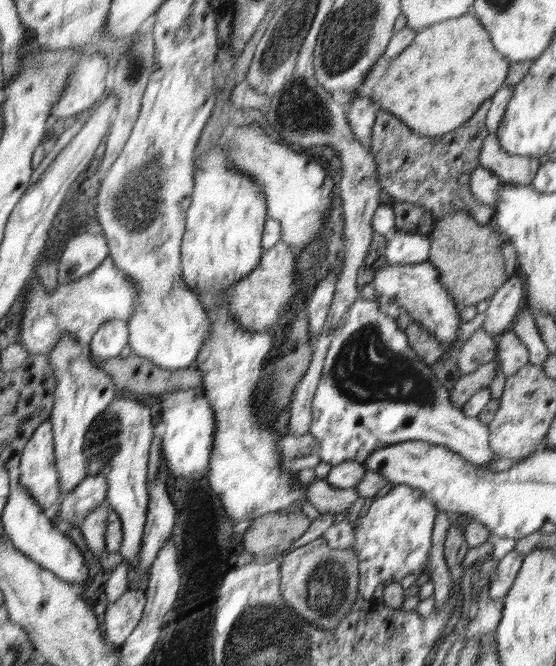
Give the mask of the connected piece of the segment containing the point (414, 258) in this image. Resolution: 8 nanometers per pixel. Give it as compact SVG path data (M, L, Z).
M397 231L389 237L384 256L385 264L416 264L427 260L430 252L429 235Z

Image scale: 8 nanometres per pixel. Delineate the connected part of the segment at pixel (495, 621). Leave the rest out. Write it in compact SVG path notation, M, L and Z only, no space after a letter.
M484 586L479 594L479 610L474 620L470 621L465 628L465 640L480 637L484 633L494 633L500 623L504 599L497 598L492 600L488 596L488 586Z

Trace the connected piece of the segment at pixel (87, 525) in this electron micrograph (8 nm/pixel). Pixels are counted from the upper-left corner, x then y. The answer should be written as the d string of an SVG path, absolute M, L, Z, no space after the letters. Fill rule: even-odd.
M105 501L80 522L82 536L88 545L88 549L96 557L102 556L105 552L105 532L110 511L110 506Z

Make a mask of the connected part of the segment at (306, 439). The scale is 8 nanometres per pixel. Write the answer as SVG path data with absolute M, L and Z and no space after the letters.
M313 434L286 436L278 441L281 465L286 474L296 475L304 468L315 468L320 461L319 444Z

